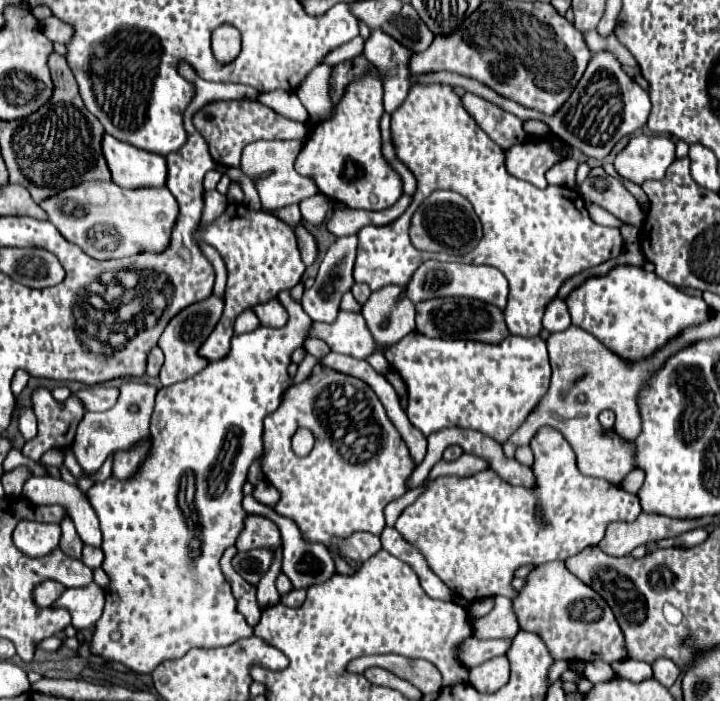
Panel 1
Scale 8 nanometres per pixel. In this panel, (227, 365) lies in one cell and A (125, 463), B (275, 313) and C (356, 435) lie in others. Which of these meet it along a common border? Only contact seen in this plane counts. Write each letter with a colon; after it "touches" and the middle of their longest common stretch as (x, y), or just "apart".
A: touches (138, 467)
B: touches (273, 327)
C: touches (265, 418)

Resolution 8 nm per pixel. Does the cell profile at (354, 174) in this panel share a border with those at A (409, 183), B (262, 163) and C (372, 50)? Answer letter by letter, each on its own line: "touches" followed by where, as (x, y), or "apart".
A: touches (399, 177)
B: touches (301, 174)
C: touches (382, 95)

